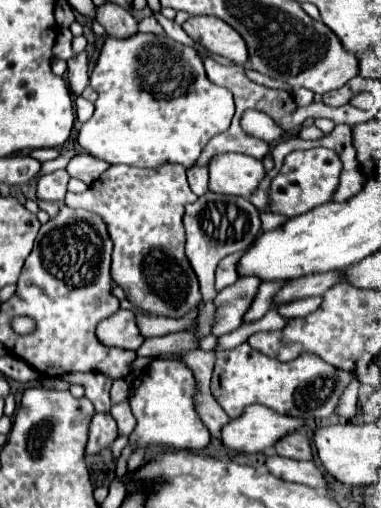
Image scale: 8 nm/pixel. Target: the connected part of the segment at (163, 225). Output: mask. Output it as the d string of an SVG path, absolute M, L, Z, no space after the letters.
M128 165L108 167L84 193L68 193L64 205L88 209L104 219L114 243L112 281L126 291L132 305L150 315L184 317L200 303L198 279L184 253L184 205L196 201L182 165L160 165L160 169L138 169Z

